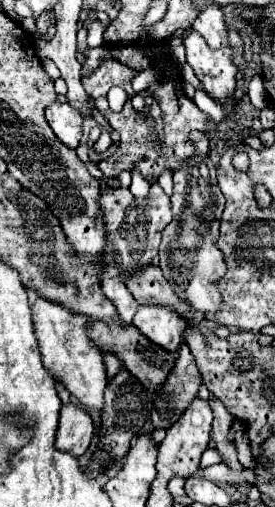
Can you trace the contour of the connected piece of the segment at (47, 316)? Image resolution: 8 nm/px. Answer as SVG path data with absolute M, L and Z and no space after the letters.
M39 297L31 305L33 313L33 325L35 325L35 335L39 341L39 351L41 351L41 361L45 369L61 381L61 385L75 395L85 407L89 409L101 409L103 407L103 391L107 385L107 375L105 375L105 363L101 351L91 343L87 337L87 319L83 315L73 315L67 311L63 305L47 301Z

